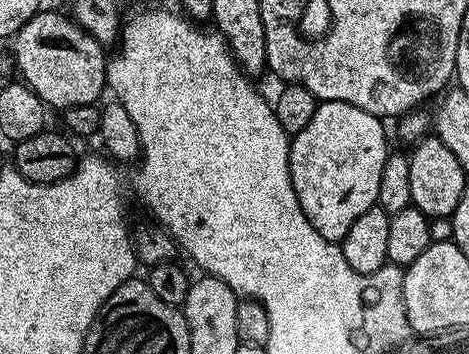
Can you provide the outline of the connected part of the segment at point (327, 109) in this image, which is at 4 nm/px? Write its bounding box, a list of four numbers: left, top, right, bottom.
[288,99,390,243]

